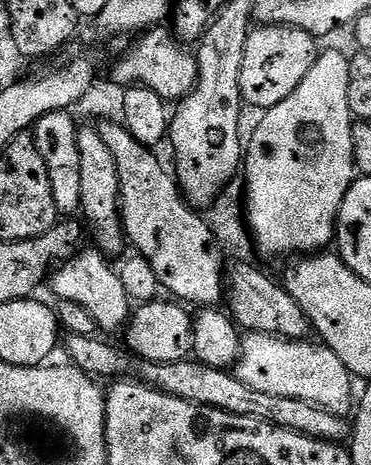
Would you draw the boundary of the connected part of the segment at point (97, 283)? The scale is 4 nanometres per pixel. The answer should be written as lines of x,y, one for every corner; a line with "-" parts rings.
84,250
78,251
76,254
70,256
68,260
64,261
64,263
52,273
51,284
53,280
54,297
56,297
57,300
79,302
79,306
83,306
83,310
87,310
91,314
91,318
95,318
97,327
102,333
117,332
119,330
121,332
122,329
128,325
131,315
131,307
129,308
129,292
125,289
125,284
121,281
120,274
105,261
108,260
106,253
100,250
92,251
93,252
84,252

